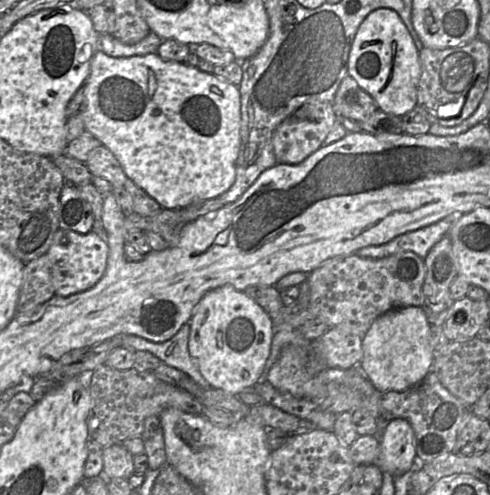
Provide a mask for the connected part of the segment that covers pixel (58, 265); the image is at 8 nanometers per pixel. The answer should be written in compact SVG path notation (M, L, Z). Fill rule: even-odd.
M59 228L45 254L51 261L55 295L67 297L83 292L92 288L105 273L109 255L107 234L105 241L97 232L91 231L87 234L80 234Z

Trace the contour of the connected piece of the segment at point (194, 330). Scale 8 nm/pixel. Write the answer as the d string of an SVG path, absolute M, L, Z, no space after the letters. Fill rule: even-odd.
M226 284L208 291L190 319L189 352L213 388L238 395L258 383L270 355L274 327L270 316L245 292Z

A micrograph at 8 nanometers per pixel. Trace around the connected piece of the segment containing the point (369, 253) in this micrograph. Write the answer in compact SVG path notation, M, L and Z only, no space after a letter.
M454 213L429 226L396 237L388 243L368 246L354 254L369 259L381 259L400 252L414 252L425 259L433 246L448 234L450 227L464 214Z

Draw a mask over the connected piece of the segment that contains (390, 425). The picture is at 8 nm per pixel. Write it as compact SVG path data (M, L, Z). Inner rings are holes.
M407 420L388 422L379 441L380 453L375 464L382 472L389 472L395 477L412 470L417 456L416 437Z

